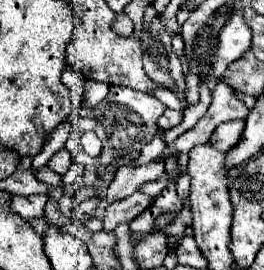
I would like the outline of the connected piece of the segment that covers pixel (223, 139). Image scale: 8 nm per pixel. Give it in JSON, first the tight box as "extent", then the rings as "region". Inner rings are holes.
{"extent":[210,121,244,151],"region":[[[232,121],[232,123],[222,123],[214,133],[210,143],[220,149],[220,151],[230,151],[242,137],[244,133],[244,121]]]}

